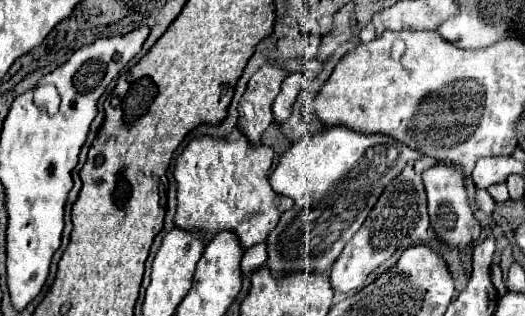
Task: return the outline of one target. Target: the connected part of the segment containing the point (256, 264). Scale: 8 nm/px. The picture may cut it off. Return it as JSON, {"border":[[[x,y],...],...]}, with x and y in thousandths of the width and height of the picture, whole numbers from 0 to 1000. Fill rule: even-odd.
{"border":[[[497,772],[493,785],[478,785],[478,797],[467,797],[463,823],[459,823],[459,861],[463,861],[463,873],[474,873],[478,861],[490,861],[493,848],[501,848],[505,823],[509,823],[505,772]]]}

